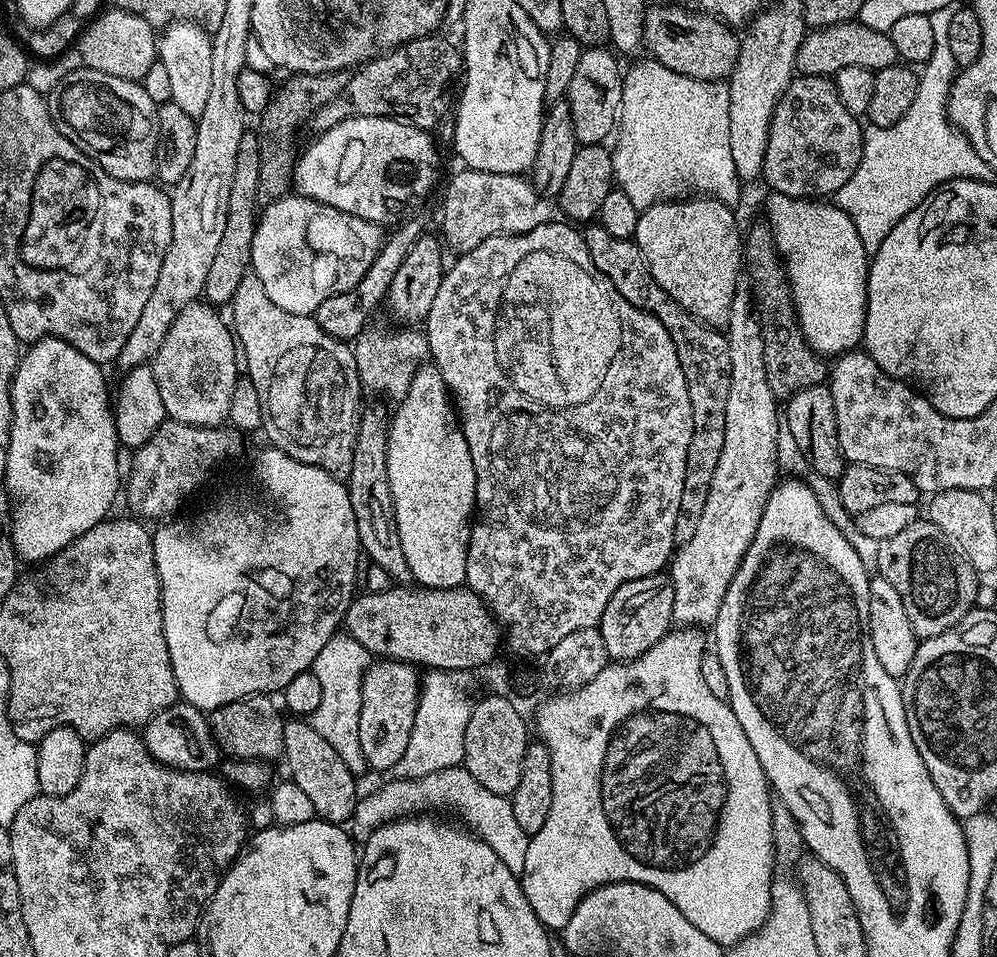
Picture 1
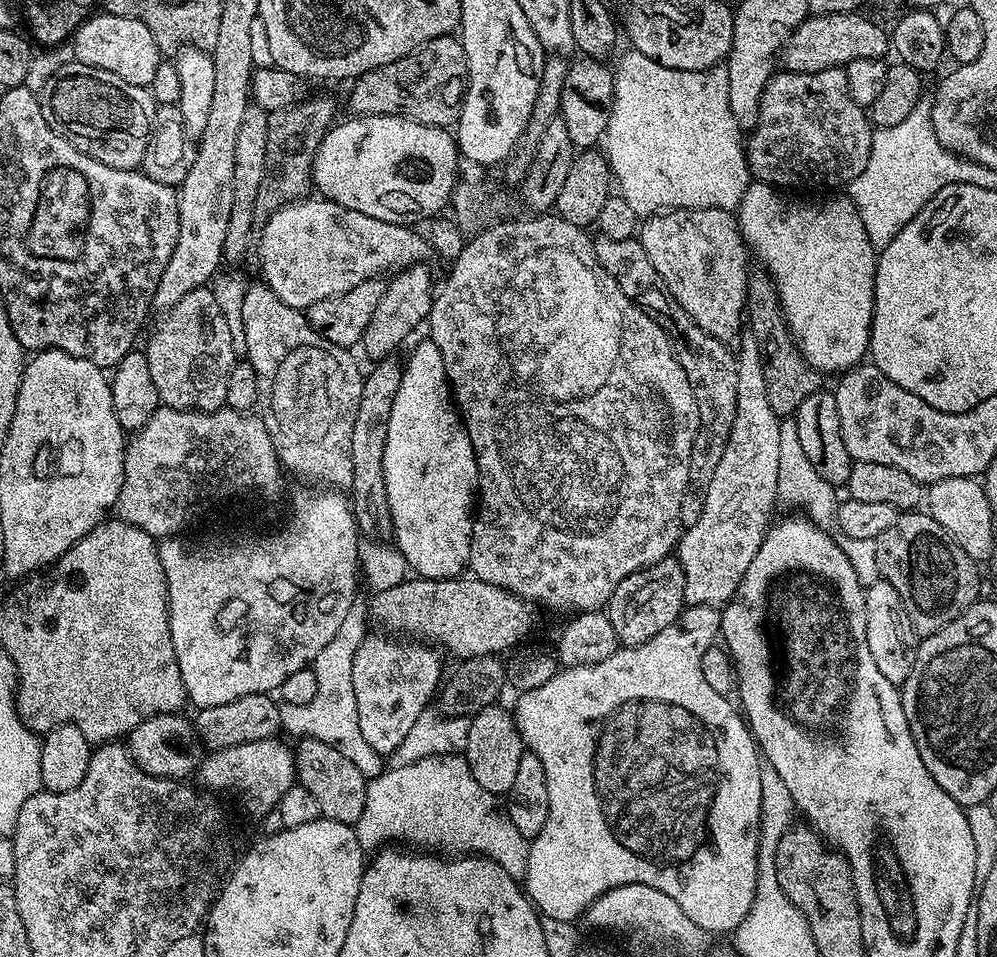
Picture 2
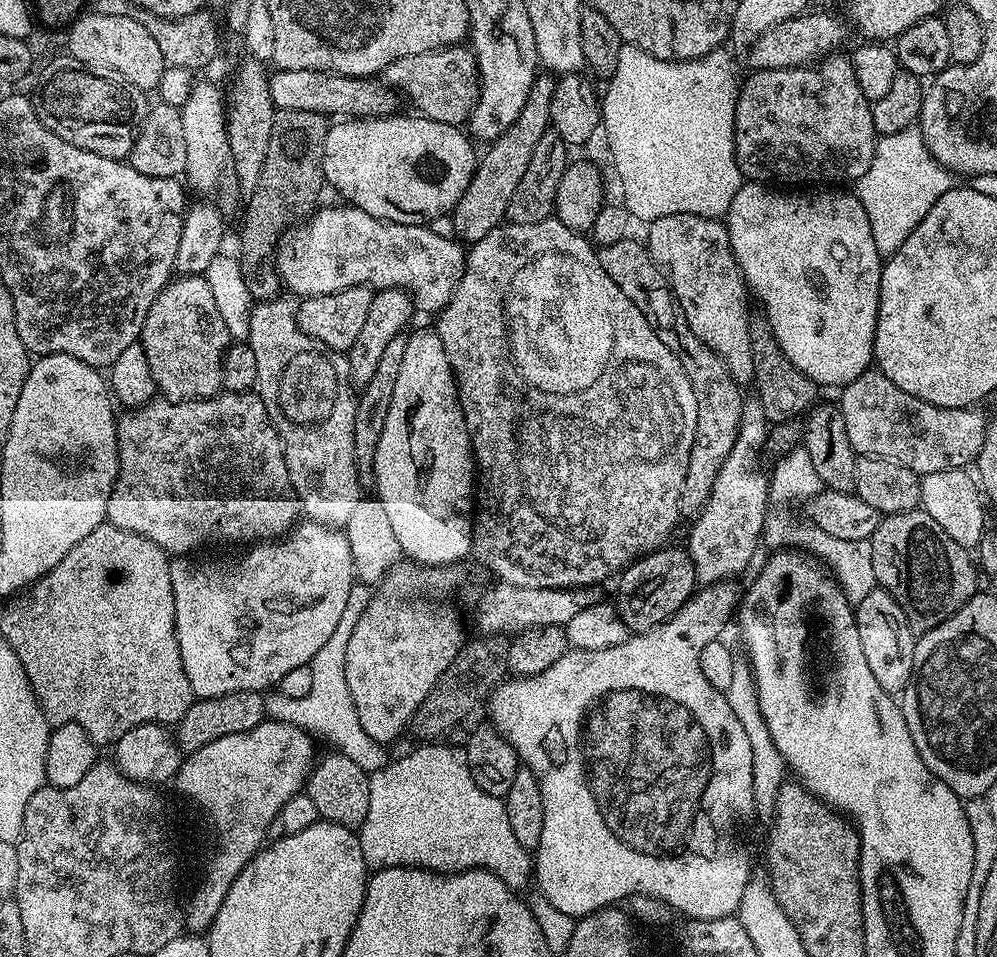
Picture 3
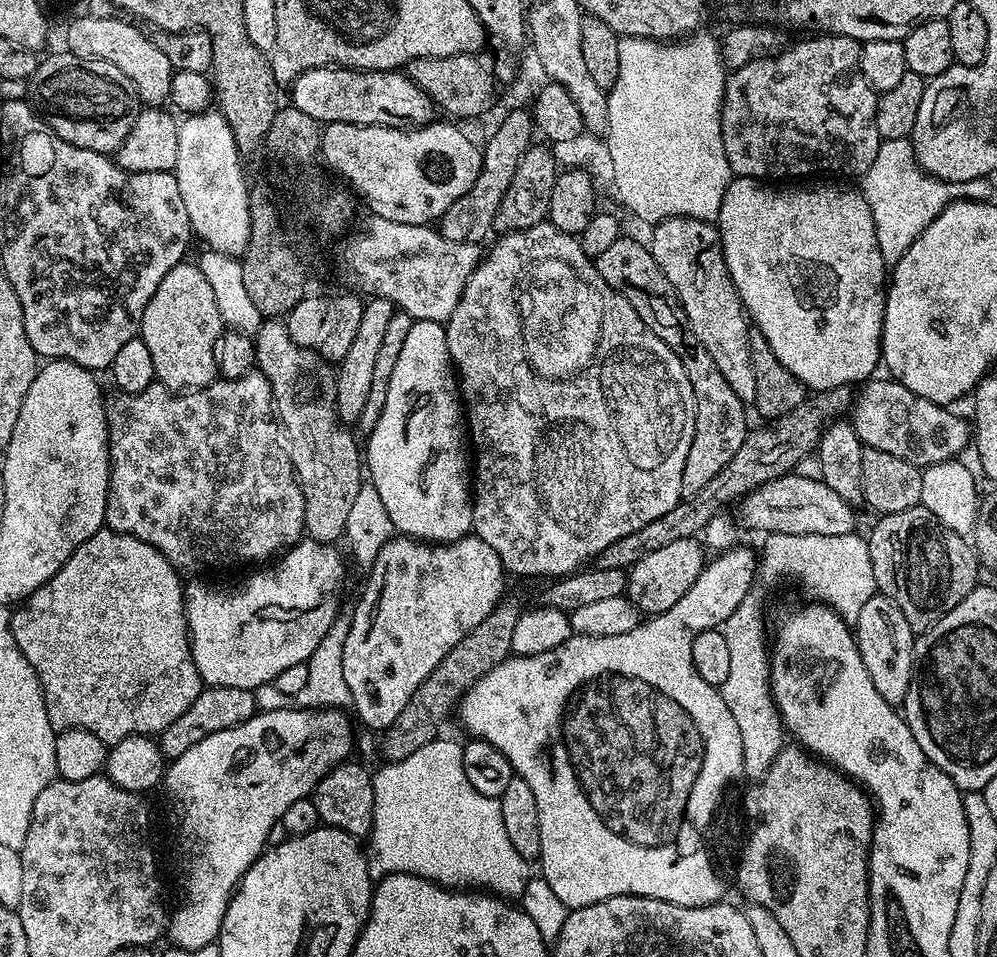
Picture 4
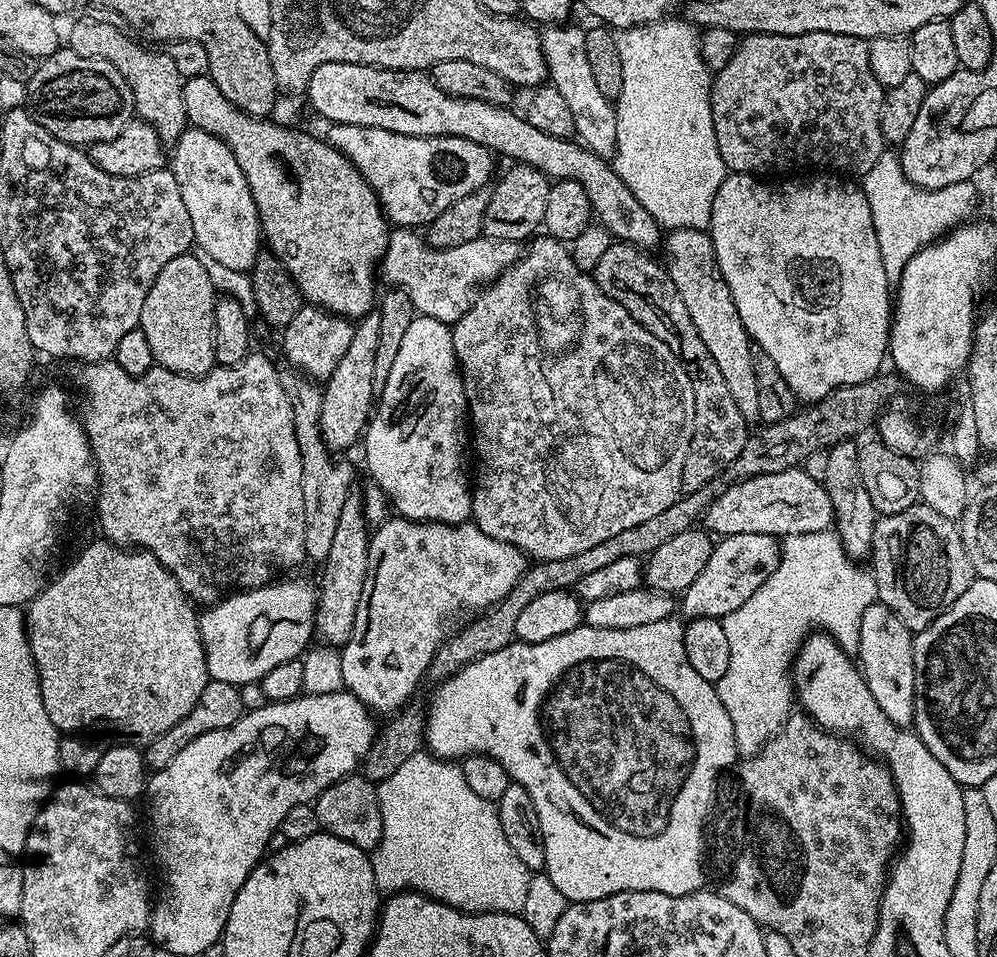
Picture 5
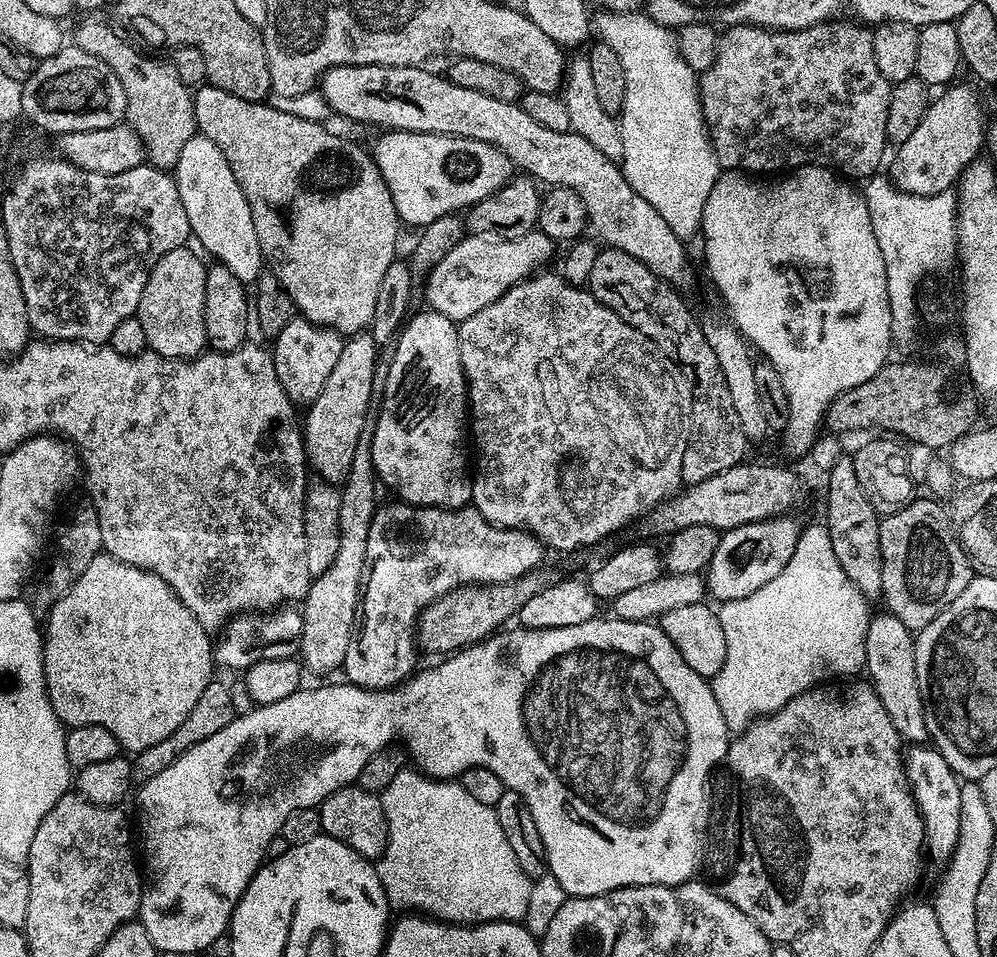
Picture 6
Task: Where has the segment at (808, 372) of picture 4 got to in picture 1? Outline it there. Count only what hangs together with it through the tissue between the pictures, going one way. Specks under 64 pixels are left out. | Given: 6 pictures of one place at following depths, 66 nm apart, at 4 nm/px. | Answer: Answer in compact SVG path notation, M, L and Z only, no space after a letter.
M772 192L769 197L764 204L764 212L768 215L766 223L788 272L796 317L806 342L810 342L814 351L825 358L853 351L864 338L870 253L862 246L862 238L858 238L858 230L854 230L850 214L843 212L834 202L825 202L820 198L787 196L781 192Z

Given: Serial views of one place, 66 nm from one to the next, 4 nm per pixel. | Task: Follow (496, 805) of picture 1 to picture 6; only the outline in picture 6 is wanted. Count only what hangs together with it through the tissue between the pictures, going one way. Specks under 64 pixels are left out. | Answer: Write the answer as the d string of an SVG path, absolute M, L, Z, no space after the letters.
M412 766L394 774L394 782L379 797L388 823L388 841L375 866L393 909L404 908L400 910L461 926L484 924L488 920L523 921L534 880L518 866L493 805L477 802L455 779L433 780Z

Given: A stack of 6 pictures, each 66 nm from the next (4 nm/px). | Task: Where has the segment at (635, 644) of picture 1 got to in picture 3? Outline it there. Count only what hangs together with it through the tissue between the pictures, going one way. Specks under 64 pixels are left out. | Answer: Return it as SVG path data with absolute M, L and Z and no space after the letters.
M661 546L635 559L619 573L620 589L614 605L629 633L645 632L658 626L681 608L697 591L698 581L691 558L683 547Z

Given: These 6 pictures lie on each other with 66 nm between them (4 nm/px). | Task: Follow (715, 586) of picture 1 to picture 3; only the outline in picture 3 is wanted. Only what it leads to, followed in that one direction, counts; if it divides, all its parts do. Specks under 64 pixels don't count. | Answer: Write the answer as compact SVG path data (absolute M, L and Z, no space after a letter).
M745 399L740 429L734 446L708 493L708 501L700 509L688 536L686 551L694 564L701 585L719 584L736 578L752 560L756 543L761 543L763 518L768 510L769 473L760 469L760 451L770 440L770 422L759 400Z

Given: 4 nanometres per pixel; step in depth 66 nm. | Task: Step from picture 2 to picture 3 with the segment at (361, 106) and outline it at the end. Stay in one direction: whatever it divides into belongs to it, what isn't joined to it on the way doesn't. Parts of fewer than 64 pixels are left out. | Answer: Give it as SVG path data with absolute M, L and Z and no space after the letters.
M468 46L435 48L426 50L426 54L406 54L406 58L398 58L398 62L390 62L390 66L384 68L382 80L403 99L405 96L419 115L434 122L463 125L480 99L480 71L476 55Z

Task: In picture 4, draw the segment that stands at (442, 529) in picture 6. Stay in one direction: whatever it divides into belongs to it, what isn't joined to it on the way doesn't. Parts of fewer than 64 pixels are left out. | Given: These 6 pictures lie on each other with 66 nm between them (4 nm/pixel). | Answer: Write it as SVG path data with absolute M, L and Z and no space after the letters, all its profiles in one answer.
M396 534L385 542L366 574L368 574L368 581L364 584L364 593L361 594L356 609L351 609L350 612L352 617L350 630L346 634L346 646L342 646L342 674L346 678L346 686L350 686L351 707L356 708L357 717L355 716L355 719L357 721L360 719L368 727L365 729L383 730L392 725L394 718L398 718L398 714L402 714L402 710L406 710L406 702L410 702L410 698L414 698L414 690L418 690L418 686L422 686L422 682L426 682L426 678L430 678L430 670L434 670L434 666L438 666L438 662L442 662L442 658L446 658L446 654L450 654L450 650L454 650L454 646L458 646L458 642L462 642L462 638L466 638L466 634L470 634L470 630L474 630L474 626L478 626L478 622L482 622L482 618L486 618L495 610L496 605L505 595L506 569L498 558L498 554L494 554L494 550L490 550L490 546L486 546L486 542L482 542L482 538L478 538L474 534L463 536L460 540L452 540L449 544L433 544Z

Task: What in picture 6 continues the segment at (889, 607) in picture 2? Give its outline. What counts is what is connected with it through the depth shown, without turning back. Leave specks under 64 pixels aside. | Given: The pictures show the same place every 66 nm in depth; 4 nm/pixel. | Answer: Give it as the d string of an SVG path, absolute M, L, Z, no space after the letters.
M884 610L881 613L881 616L873 615L868 621L866 654L862 657L862 664L866 669L866 676L868 672L867 679L872 689L878 694L882 706L886 706L886 714L890 714L890 722L894 722L894 730L898 730L901 741L920 746L928 740L928 731L926 710L922 694L918 690L918 674L914 666L914 632L898 622L898 618L891 612Z

